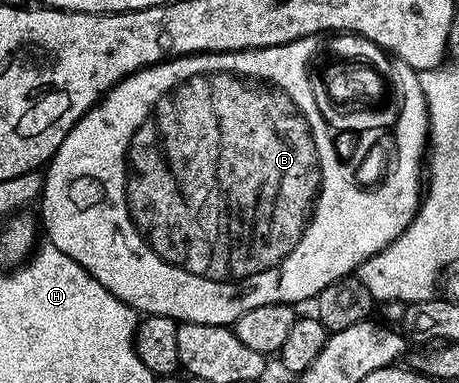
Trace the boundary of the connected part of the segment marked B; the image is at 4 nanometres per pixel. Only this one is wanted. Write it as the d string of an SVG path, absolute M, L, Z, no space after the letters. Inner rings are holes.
M316 37L300 38L287 44L255 48L254 50L232 50L231 52L219 52L218 54L185 54L182 58L168 58L166 62L156 62L153 66L148 66L131 76L127 76L118 86L112 86L79 119L75 124L75 128L71 128L71 132L67 132L63 144L59 144L59 148L53 153L52 158L47 163L47 169L43 174L45 188L39 199L39 207L41 206L39 222L42 227L45 225L45 234L49 237L46 238L48 245L59 248L59 252L71 256L71 260L75 260L75 264L82 266L92 278L99 280L99 284L103 284L103 288L107 288L107 292L111 292L116 298L126 302L133 310L140 312L142 315L158 314L159 316L176 318L178 323L194 322L195 324L232 327L235 319L243 316L243 312L251 312L251 308L259 308L259 304L279 304L280 302L298 304L297 302L305 302L308 298L310 301L316 299L317 294L323 292L323 288L327 288L327 284L337 282L341 278L350 277L367 259L375 256L383 248L387 248L387 244L394 242L411 225L423 197L423 178L413 178L413 176L415 176L415 170L423 170L423 168L411 168L411 160L409 158L405 158L405 162L400 162L398 158L394 157L391 162L391 169L386 173L385 177L380 182L368 188L363 188L361 183L351 173L350 167L348 170L341 163L341 158L337 155L337 146L333 143L334 131L328 122L325 122L324 116L315 102L315 95L312 92L314 79L311 75L309 76L309 61L312 60L313 53L317 50L317 42L318 39Z

